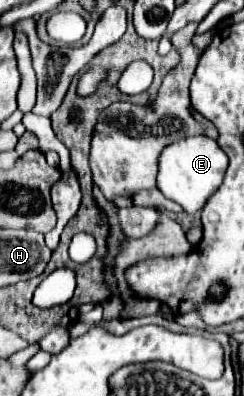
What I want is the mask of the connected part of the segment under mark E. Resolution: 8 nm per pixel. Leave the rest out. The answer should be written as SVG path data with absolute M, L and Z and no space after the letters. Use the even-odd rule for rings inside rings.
M194 135L180 139L162 149L158 157L158 175L156 187L164 197L176 201L186 213L196 213L204 207L208 197L220 187L224 173L228 167L226 153L218 147L218 143L206 135Z

